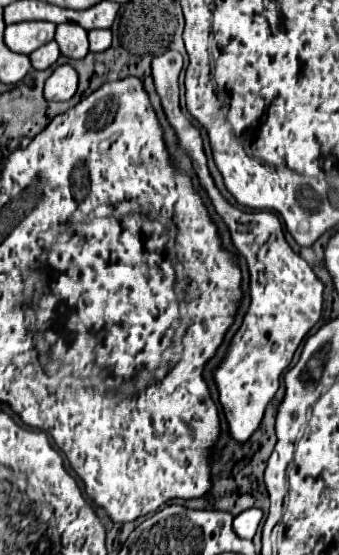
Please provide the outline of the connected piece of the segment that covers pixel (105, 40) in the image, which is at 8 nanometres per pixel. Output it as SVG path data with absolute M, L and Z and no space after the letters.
M92 29L92 31L88 31L88 41L90 41L92 53L102 53L110 47L112 33L110 33L110 29Z

